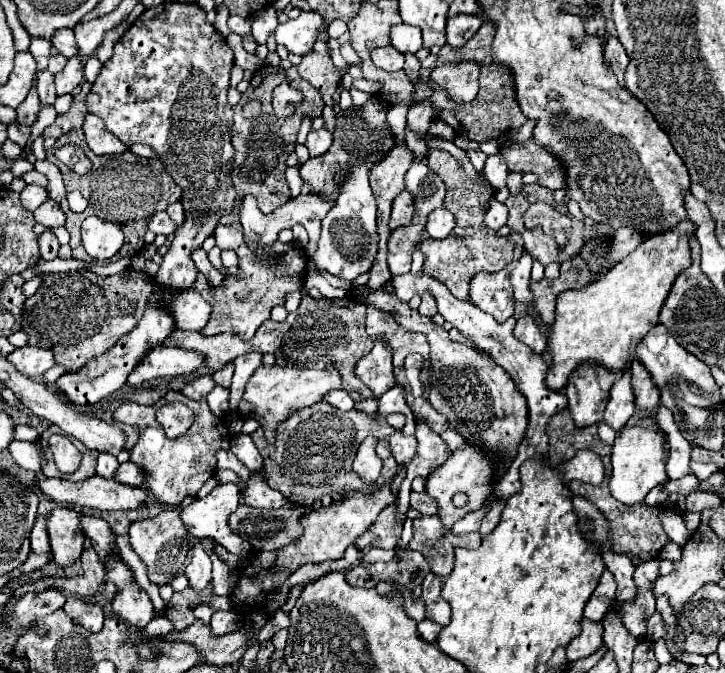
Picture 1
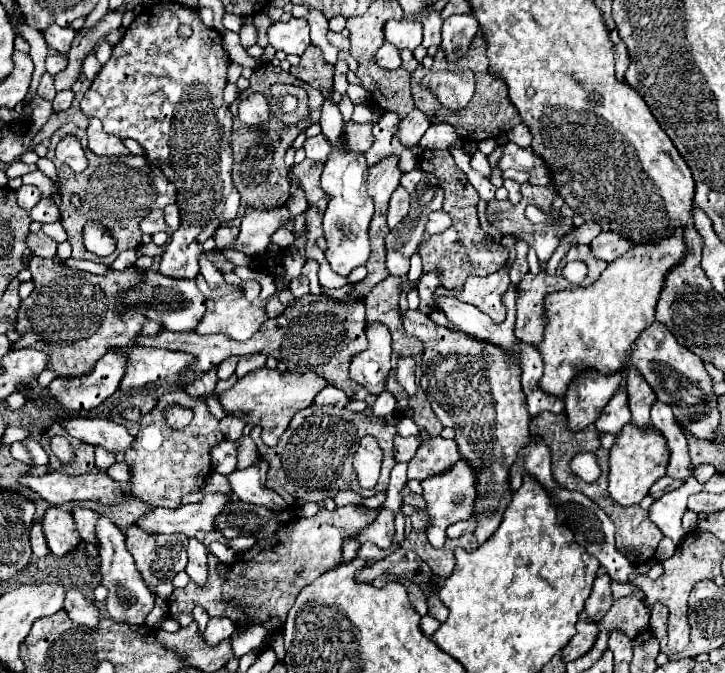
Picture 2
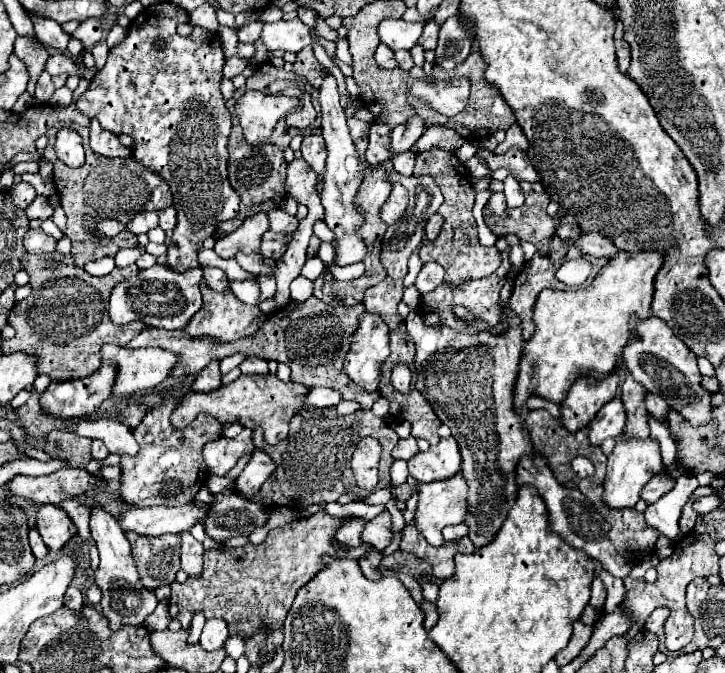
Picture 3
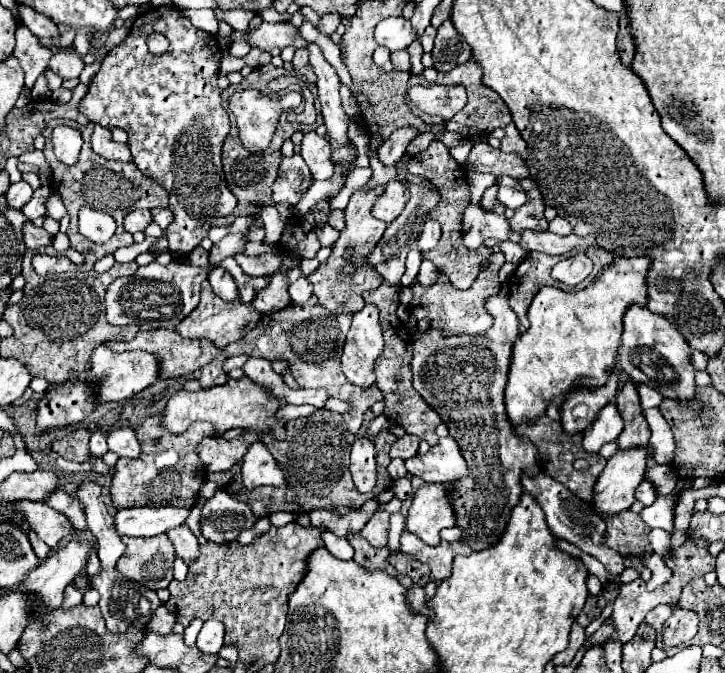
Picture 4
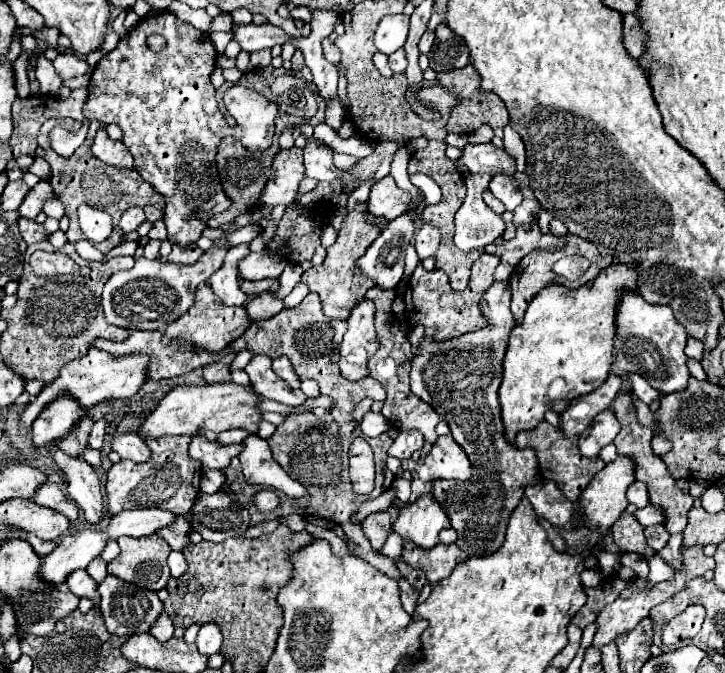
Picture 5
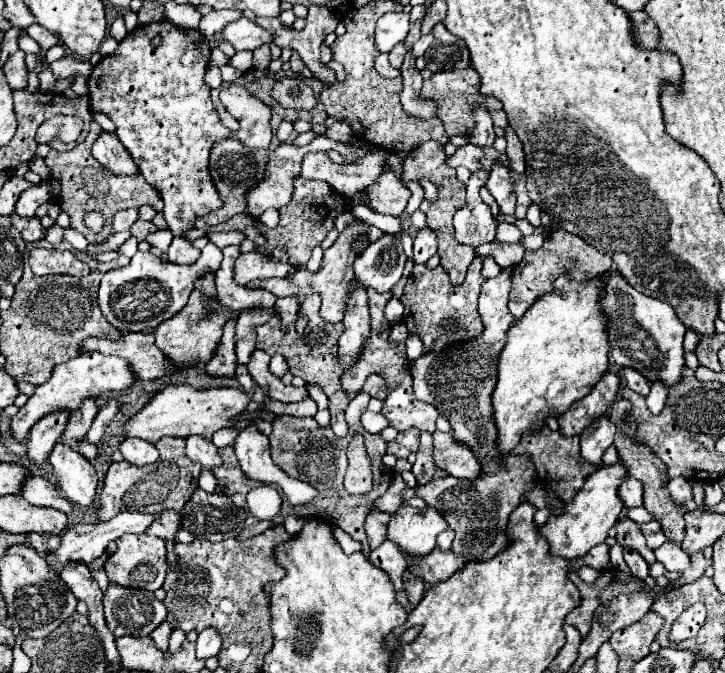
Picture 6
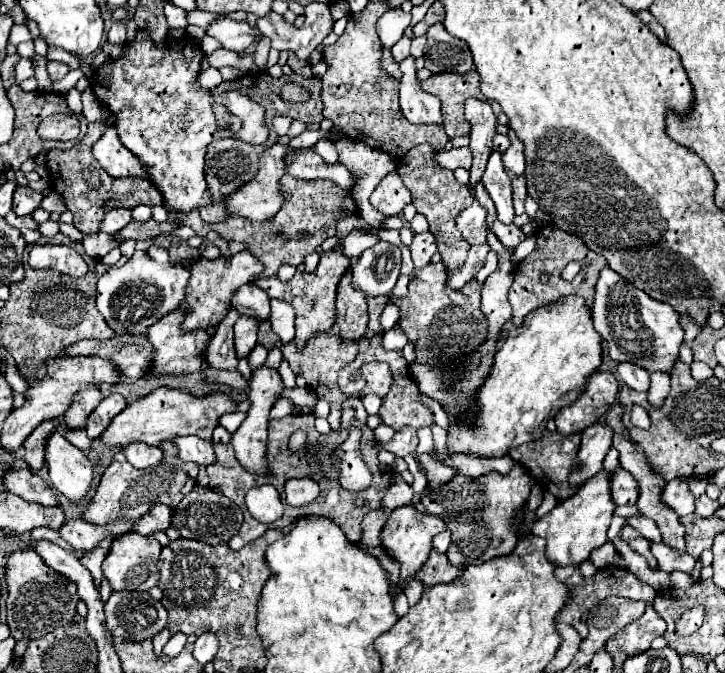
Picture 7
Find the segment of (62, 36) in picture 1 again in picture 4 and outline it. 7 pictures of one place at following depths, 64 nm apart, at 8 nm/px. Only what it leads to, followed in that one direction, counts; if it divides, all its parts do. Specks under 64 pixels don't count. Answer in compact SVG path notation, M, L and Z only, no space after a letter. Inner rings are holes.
M18 4L18 10L20 10L20 20L22 24L36 36L44 38L44 36L58 36L58 28L52 20L48 20L44 14L24 6L24 4Z

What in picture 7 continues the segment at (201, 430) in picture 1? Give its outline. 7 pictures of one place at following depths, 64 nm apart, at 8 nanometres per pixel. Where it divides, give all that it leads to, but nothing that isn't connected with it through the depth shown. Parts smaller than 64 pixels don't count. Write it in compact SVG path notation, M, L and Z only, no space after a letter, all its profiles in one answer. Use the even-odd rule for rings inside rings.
M162 442L160 448L164 450L164 458L158 466L138 470L128 462L112 462L106 472L102 474L102 480L96 488L94 498L86 504L82 518L94 526L108 526L108 522L114 522L112 512L120 512L122 518L132 518L138 520L140 514L146 514L152 504L160 502L170 508L174 508L194 486L196 486L196 476L198 476L198 466L190 462L182 462L176 458L178 450L172 442Z

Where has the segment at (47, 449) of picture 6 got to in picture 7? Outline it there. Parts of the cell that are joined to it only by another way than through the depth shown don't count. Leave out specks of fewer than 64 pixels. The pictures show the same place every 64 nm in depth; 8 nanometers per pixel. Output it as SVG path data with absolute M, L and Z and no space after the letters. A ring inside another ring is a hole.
M54 418L48 422L42 422L26 440L24 440L24 462L32 468L32 470L40 470L44 466L44 440L48 438L48 434L52 434L58 424L62 422L62 418Z

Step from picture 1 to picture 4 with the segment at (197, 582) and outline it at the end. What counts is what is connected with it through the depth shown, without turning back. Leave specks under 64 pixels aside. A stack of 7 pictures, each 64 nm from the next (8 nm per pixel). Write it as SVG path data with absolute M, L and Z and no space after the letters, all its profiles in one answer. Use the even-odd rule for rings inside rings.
M180 524L176 530L168 530L166 536L172 540L174 550L182 560L186 560L190 564L192 560L198 558L198 554L200 554L198 552L198 540L192 534L192 530L188 528L188 524Z

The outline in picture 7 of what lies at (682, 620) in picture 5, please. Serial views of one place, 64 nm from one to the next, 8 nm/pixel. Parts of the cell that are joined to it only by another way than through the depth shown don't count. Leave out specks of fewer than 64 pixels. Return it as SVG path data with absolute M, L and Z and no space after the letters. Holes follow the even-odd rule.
M698 606L694 610L688 610L680 620L678 620L678 634L682 636L688 636L692 632L696 632L702 624L702 618L704 618L704 610Z

